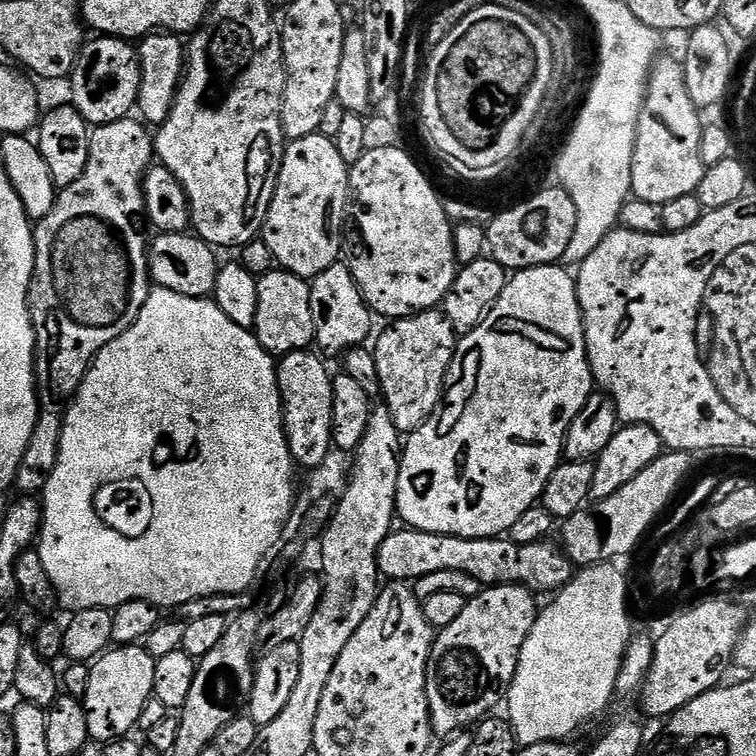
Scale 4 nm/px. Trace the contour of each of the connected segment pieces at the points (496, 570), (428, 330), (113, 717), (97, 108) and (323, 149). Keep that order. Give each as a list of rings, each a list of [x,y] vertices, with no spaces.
[[[407,526],[389,532],[380,547],[380,575],[389,581],[415,582],[438,570],[462,570],[470,578],[478,578],[482,586],[521,584],[533,594],[555,593],[574,575],[574,565],[559,543],[548,544],[547,539],[533,544],[516,544],[507,538],[471,540],[461,536],[443,536],[419,532]]]
[[[443,311],[418,312],[415,316],[406,316],[391,321],[389,328],[375,337],[374,351],[378,362],[378,378],[383,403],[388,413],[394,418],[394,426],[402,434],[411,434],[430,419],[440,398],[444,395],[444,380],[448,377],[448,367],[452,364],[452,356],[456,352],[458,337],[450,322],[444,317]]]
[[[116,646],[113,647],[111,650],[104,653],[103,656],[99,657],[91,665],[90,671],[88,673],[88,681],[86,682],[86,694],[83,696],[84,701],[84,709],[86,710],[86,726],[88,727],[88,734],[89,737],[93,741],[96,742],[109,742],[118,740],[129,735],[128,732],[131,728],[135,729],[140,722],[140,715],[142,714],[142,710],[146,706],[146,702],[148,700],[153,699],[152,695],[152,687],[154,686],[154,666],[156,665],[156,660],[152,655],[149,654],[147,647],[144,646]]]
[[[100,34],[92,39],[81,47],[76,56],[70,77],[70,103],[80,111],[89,126],[99,126],[133,115],[140,99],[140,53],[129,41],[118,36]]]
[[[317,134],[298,138],[285,147],[274,198],[268,207],[262,229],[262,239],[266,246],[270,246],[270,254],[274,254],[277,265],[283,271],[311,278],[322,274],[322,270],[326,270],[341,259],[340,235],[346,232],[346,209],[350,204],[349,171],[349,164],[342,162],[342,154],[338,154],[338,146],[331,136]]]

